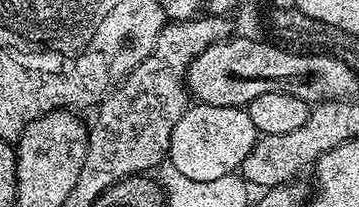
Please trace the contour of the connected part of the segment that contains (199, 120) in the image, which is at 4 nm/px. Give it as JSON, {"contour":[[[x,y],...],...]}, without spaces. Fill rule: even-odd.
{"contour":[[[198,103],[186,108],[184,117],[172,131],[168,159],[192,181],[216,181],[216,177],[235,174],[259,138],[260,132],[252,123],[249,110]]]}

